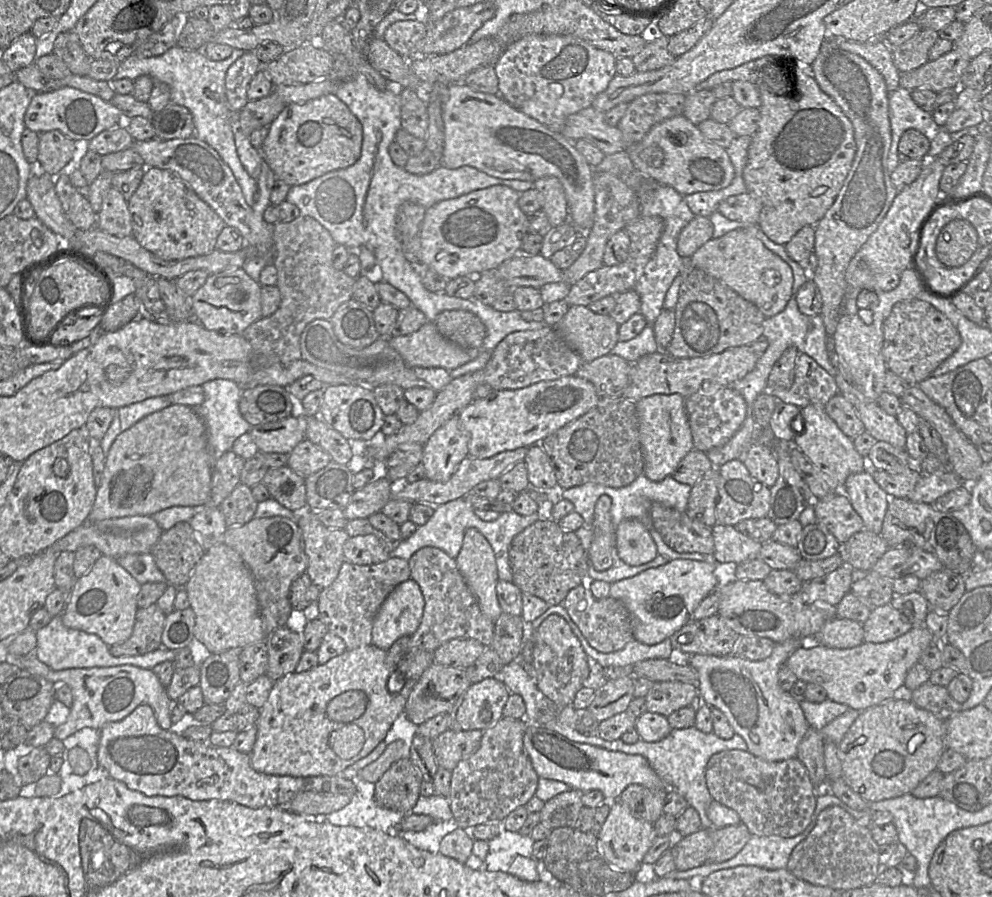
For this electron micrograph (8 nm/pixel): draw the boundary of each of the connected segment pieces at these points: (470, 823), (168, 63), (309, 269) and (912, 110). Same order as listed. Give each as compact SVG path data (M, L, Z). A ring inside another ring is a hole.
M501 718L492 728L483 731L479 748L461 760L452 771L448 800L454 820L459 828L470 828L488 822L502 822L509 813L535 796L539 776L533 769L523 744L526 720Z
M175 46L159 56L138 57L131 55L120 63L114 79L134 81L140 76L148 75L155 82L168 84L171 90L171 103L184 106L191 112L195 136L217 151L232 170L246 203L253 207L253 196L255 196L258 183L247 173L239 159L235 144L235 125L232 123L232 117L228 112L225 86L227 70L244 53L245 51L242 49L234 49L227 59L213 61L204 54L203 50L189 50Z
M300 215L291 222L278 222L274 225L271 263L277 269L276 286L281 294L281 302L271 316L261 317L241 334L252 347L252 367L255 370L266 369L272 365L288 366L302 359L300 339L306 325L316 319L330 320L342 303L352 299L356 279L333 266L332 256L336 245L330 232L310 216Z
M899 87L888 92L888 117L891 129L887 170L891 173L900 162L898 143L908 129L916 129L931 140L939 130L932 118L932 113L920 108L912 99L910 90Z

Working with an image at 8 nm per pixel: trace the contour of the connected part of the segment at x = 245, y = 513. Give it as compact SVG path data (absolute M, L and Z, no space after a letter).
M239 483L219 506L227 525L242 525L254 518L258 502L253 496L252 488Z

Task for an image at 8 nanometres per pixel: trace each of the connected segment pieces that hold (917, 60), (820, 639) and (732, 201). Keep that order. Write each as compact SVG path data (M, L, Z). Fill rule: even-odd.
M922 29L907 42L892 48L892 59L900 73L914 70L928 61L928 52L939 39L933 29Z
M834 617L827 620L815 636L814 642L839 649L857 647L864 642L863 624L845 618Z
M749 193L731 196L722 201L717 212L729 220L757 225L762 204Z

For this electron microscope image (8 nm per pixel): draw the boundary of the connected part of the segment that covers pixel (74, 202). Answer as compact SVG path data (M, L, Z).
M68 173L54 178L54 188L66 216L77 229L89 230L96 226L97 213L88 199L71 184Z

